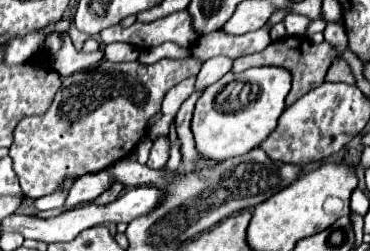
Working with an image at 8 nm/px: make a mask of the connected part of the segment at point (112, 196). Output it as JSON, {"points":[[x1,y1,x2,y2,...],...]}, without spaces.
{"points":[[115,183,111,189,107,189,107,191,96,199,95,204,106,205,107,203,111,203,111,201,115,201,115,199,117,199,121,191,123,191,123,185,121,185,121,183]]}

